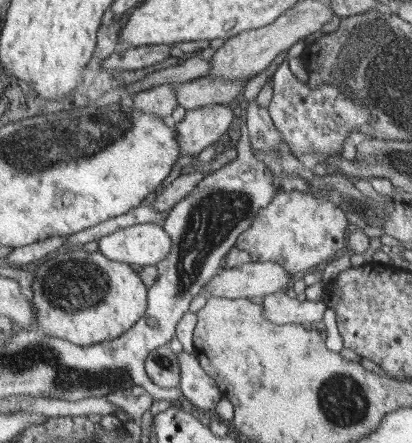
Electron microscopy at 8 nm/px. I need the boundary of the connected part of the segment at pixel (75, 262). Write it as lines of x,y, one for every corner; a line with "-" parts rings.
63,249
46,258
34,272
32,282
34,298
32,300
37,314
38,330
50,336
68,339
78,346
90,346
104,340
111,341
136,324
146,310
146,292
148,288
140,280
139,272
132,265
116,262
100,251
87,252
83,249

